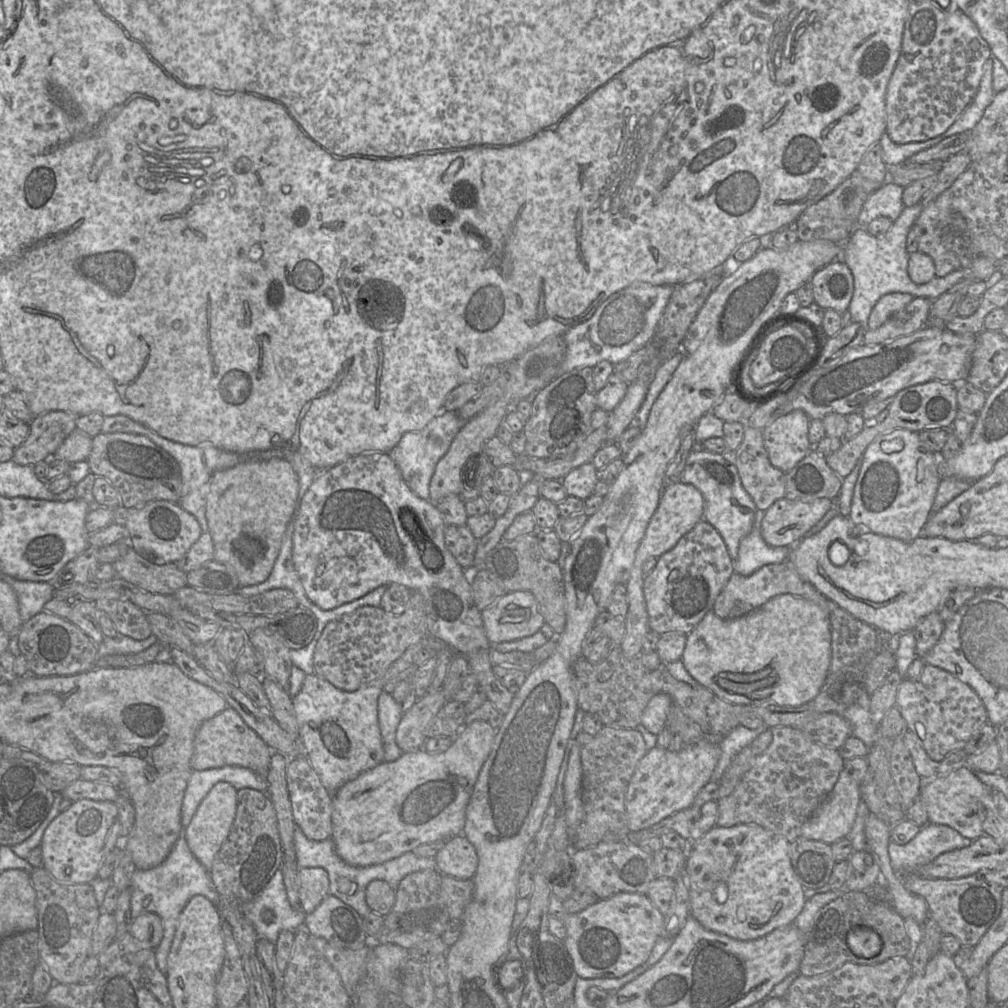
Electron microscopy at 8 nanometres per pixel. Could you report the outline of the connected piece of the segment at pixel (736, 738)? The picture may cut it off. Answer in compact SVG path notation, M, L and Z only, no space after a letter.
M765 724L756 729L749 729L738 725L722 736L719 741L721 755L713 771L711 780L720 784L733 759L767 729L768 727Z

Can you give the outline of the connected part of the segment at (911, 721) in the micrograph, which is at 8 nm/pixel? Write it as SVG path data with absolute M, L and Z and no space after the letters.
M928 664L918 679L902 679L895 706L906 721L908 730L920 738L928 756L934 761L943 760L955 750L963 750L973 734L987 724L985 706L975 691L953 674Z

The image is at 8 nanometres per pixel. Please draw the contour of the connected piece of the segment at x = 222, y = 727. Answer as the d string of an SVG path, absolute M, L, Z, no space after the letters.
M229 706L218 715L206 720L198 728L191 758L193 770L207 770L224 766L240 766L254 771L259 776L267 774L273 751Z

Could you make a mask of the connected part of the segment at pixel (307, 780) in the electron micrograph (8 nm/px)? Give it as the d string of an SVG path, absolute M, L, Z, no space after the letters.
M305 756L288 759L286 782L296 827L299 827L310 840L331 839L333 797L323 786L318 774Z

